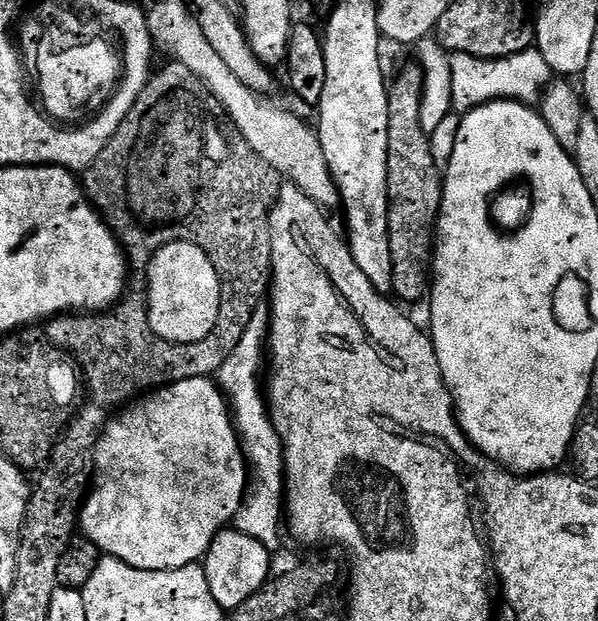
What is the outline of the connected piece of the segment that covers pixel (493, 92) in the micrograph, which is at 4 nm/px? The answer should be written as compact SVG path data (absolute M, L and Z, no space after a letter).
M533 48L505 58L475 58L469 54L452 54L450 57L450 92L452 109L463 116L487 102L511 100L532 104L544 93L544 87L553 81L550 64Z

